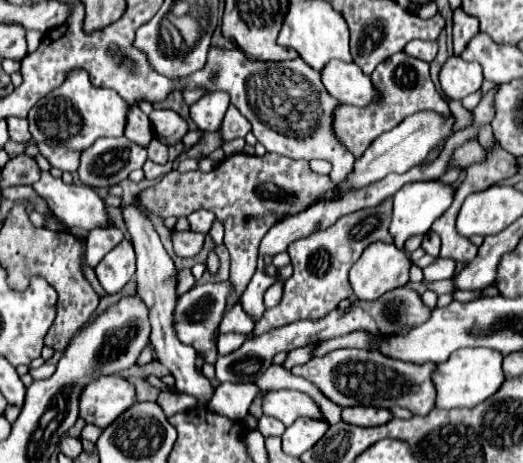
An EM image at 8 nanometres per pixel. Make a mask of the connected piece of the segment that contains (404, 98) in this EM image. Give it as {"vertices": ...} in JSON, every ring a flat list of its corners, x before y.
{"vertices":[[377,66,375,72,371,74,371,82,373,88,379,92,377,102,371,102,369,106,363,108,339,104,333,112,333,134,355,158,361,158,377,136,393,130,399,122,403,122,407,116,415,112,431,110,445,118,451,116,451,110,447,102,441,98,441,94,437,94,435,100,431,98,435,92,435,84,429,78,429,70,381,70,381,66]]}

